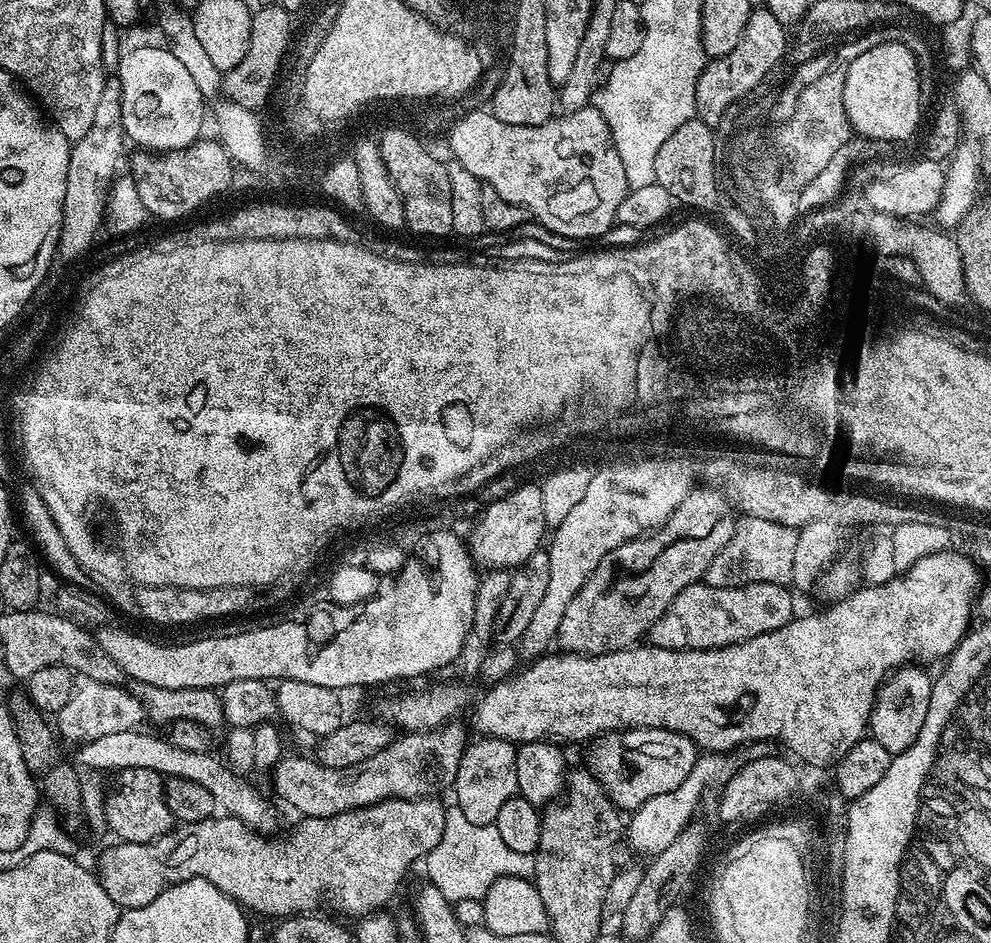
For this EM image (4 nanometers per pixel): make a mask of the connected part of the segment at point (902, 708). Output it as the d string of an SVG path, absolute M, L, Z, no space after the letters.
M911 664L895 669L877 689L868 730L871 739L879 742L892 755L905 752L913 745L926 720L933 679L920 668L923 667Z

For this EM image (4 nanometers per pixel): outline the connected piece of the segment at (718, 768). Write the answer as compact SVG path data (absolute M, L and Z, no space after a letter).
M721 752L701 753L691 767L685 781L669 793L658 794L657 797L647 799L639 808L631 813L631 820L626 824L626 844L633 848L636 852L641 852L644 858L657 856L662 850L666 850L666 846L670 846L670 842L674 842L674 838L678 838L678 834L682 834L685 826L697 815L698 804L701 802L704 794L714 788L721 789L728 784L730 778L737 772L741 766L741 759L736 758L736 755Z

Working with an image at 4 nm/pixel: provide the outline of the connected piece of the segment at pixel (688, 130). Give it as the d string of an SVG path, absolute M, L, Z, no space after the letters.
M693 118L682 122L682 126L678 126L678 130L674 130L674 134L670 134L670 138L666 138L666 142L662 142L662 146L658 146L658 155L654 157L655 183L662 186L662 190L669 192L673 201L680 203L681 200L689 210L696 210L699 204L712 202L712 182L709 173L715 170L716 137L717 133L714 131L713 125L707 124L706 121L699 118Z

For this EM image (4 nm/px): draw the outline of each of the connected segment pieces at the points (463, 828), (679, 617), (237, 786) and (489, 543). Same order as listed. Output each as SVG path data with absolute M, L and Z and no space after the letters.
M452 806L445 811L442 839L435 846L434 850L428 852L424 859L424 866L428 872L427 879L440 890L444 898L451 904L462 900L483 900L490 886L501 877L520 877L531 879L534 870L535 857L528 854L515 853L510 850L506 842L499 837L498 828L495 824L478 826L462 814L462 810Z
M697 582L686 586L674 602L654 622L649 630L647 639L657 648L724 648L728 644L741 644L743 640L754 638L758 634L766 634L786 626L788 621L793 619L792 596L783 584L771 584L770 582L758 582L757 584L740 584L737 588L715 588L703 582Z
M141 729L119 731L105 737L96 738L89 743L79 745L76 751L75 763L82 767L96 770L117 772L122 769L154 770L165 778L180 777L183 780L198 782L213 794L217 807L227 815L234 816L245 825L262 834L271 833L276 826L276 812L271 804L248 784L245 777L233 772L226 763L210 752L182 750L175 747L169 739L164 739L144 732Z
M534 482L534 484L524 484L521 486L521 488L516 488L513 490L513 492L508 492L505 494L504 497L501 498L501 500L496 500L493 502L492 505L489 506L488 509L485 510L484 513L480 516L480 521L476 524L476 529L472 532L472 537L467 537L466 543L472 553L473 561L481 569L489 570L489 569L509 569L509 570L515 570L520 567L521 564L525 564L525 562L535 554L535 552L541 551L542 544L540 544L540 539L543 538L545 532L546 536L546 525L544 522L544 515L542 514L542 490L540 489L540 484Z

